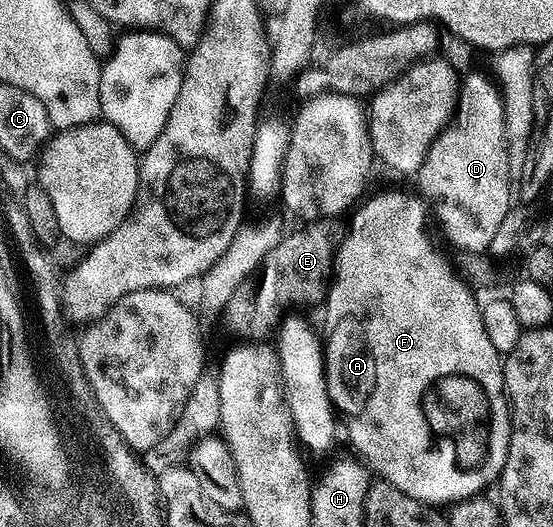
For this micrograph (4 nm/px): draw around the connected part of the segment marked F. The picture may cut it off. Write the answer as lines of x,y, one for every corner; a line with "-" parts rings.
386,191
383,195
374,195
368,199
353,212
354,221
349,222
341,238
340,246
337,248
333,283
324,300
324,303
334,303
334,307
354,307
354,311
358,311
358,315
366,319
366,331
370,331
370,343
374,343
374,351
378,351
378,391
374,391
374,403
370,403
370,427
354,427
353,439
358,439
358,446
353,450
377,474
379,471
382,474
379,476
385,482
391,483
396,489
408,493
408,497
419,499
422,503
453,505
459,503
461,499
473,499
479,493
485,492
482,490
489,483
491,486
502,474
502,466
510,448
510,408
502,381
503,356
496,349
496,345
492,345
492,340
484,330
482,308
479,300
474,300
475,292
470,283
458,274
453,262
449,258
445,259
426,236
428,211
423,200
417,194
405,195
402,191

